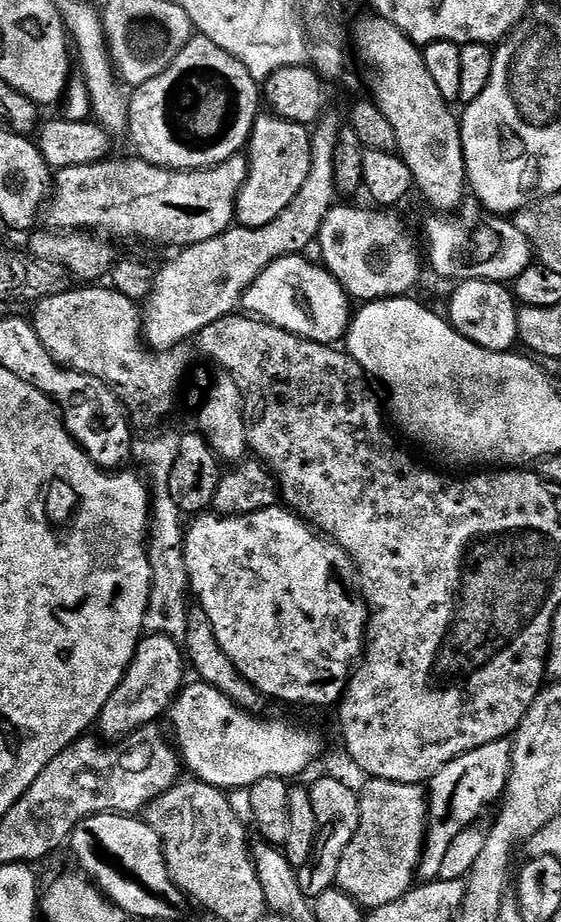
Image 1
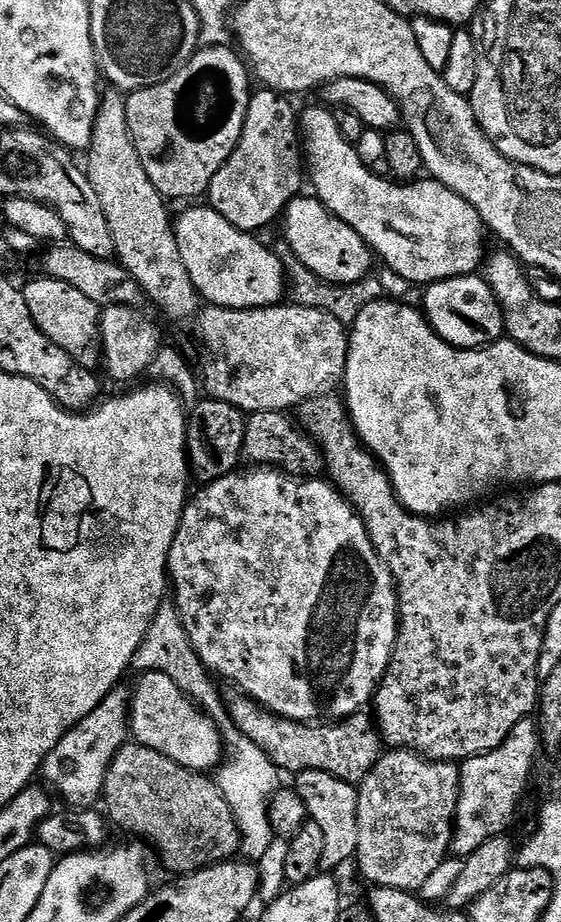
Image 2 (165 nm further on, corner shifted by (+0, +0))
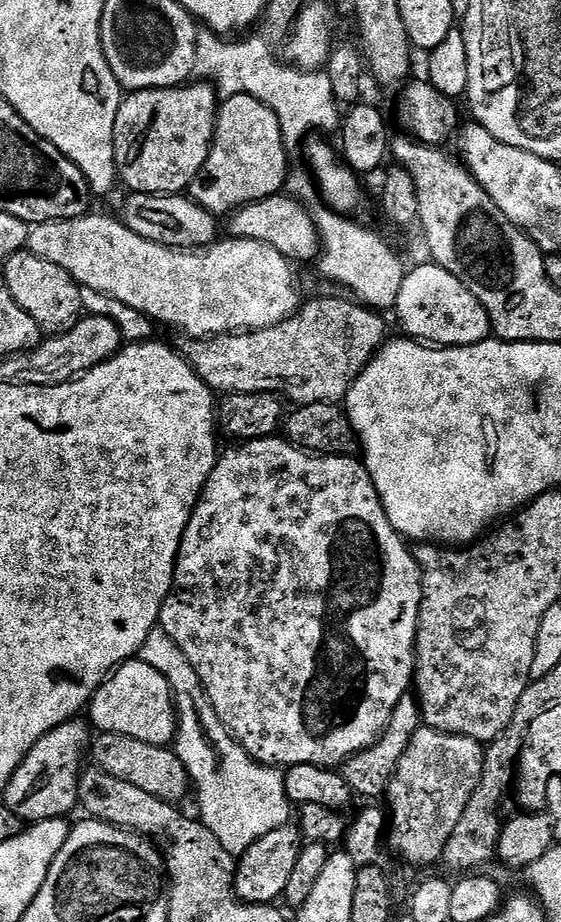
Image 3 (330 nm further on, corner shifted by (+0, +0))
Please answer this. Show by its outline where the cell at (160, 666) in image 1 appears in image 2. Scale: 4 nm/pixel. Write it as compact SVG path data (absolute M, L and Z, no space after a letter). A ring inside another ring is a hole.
M124 686L113 688L110 694L106 694L104 701L94 710L90 710L90 714L86 714L86 718L82 718L82 722L78 722L69 730L58 742L58 746L54 746L54 750L50 750L50 754L44 760L42 769L42 780L49 789L57 797L61 796L65 800L65 805L72 808L92 808L93 805L104 795L104 783L106 782L106 774L110 770L110 762L114 762L114 754L118 754L118 750L122 750L124 744L130 740L130 692L124 689Z

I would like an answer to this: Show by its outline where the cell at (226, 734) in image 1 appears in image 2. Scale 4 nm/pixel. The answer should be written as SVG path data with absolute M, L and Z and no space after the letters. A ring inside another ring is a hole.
M145 672L139 679L136 692L134 688L130 696L131 739L150 750L158 750L158 754L166 754L166 758L178 762L178 766L211 773L226 756L224 737L216 723L204 715L182 690L178 690L166 674Z

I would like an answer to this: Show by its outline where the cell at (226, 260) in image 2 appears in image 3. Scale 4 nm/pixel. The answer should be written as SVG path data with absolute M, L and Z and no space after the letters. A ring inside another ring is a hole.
M133 192L124 204L123 224L150 242L174 249L201 249L217 239L217 217L198 206L184 194L149 196L146 192Z

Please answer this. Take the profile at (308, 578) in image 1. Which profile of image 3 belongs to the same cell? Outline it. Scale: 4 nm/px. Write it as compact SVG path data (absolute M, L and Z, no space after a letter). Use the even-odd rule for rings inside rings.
M279 435L267 436L261 440L249 440L239 446L228 447L232 448L226 449L225 452L223 449L222 455L217 459L214 470L204 487L204 493L200 495L200 502L196 505L190 522L186 526L186 534L182 538L180 553L176 559L176 573L172 579L172 589L160 611L159 627L163 628L166 634L170 634L170 638L174 638L174 642L178 642L178 650L182 650L182 654L186 654L186 658L190 658L190 666L194 666L194 670L198 670L198 678L204 687L204 693L208 695L208 701L214 706L218 718L232 733L232 737L259 764L269 766L313 764L335 769L337 766L343 765L344 761L350 759L354 754L366 750L383 734L390 722L390 714L394 714L394 706L398 706L400 699L409 695L410 689L413 687L416 671L416 631L420 625L420 603L424 597L422 590L424 573L421 572L413 549L406 543L405 537L396 532L394 526L390 526L390 518L386 518L386 510L382 506L380 495L370 478L368 468L356 456L318 456L304 451L303 448L293 444L291 440L281 438Z

